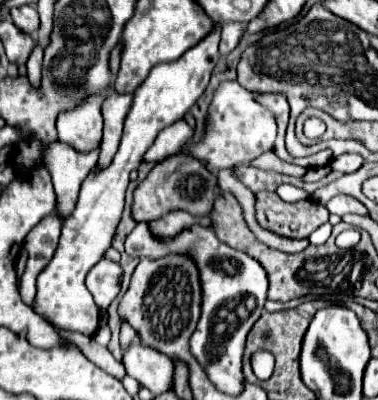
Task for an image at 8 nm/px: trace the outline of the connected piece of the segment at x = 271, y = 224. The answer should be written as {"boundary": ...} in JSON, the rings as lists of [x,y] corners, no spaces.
{"boundary":[[[257,192],[257,220],[271,232],[287,238],[303,239],[323,222],[327,222],[329,212],[323,204],[315,200],[303,202],[283,202],[275,192]]]}

